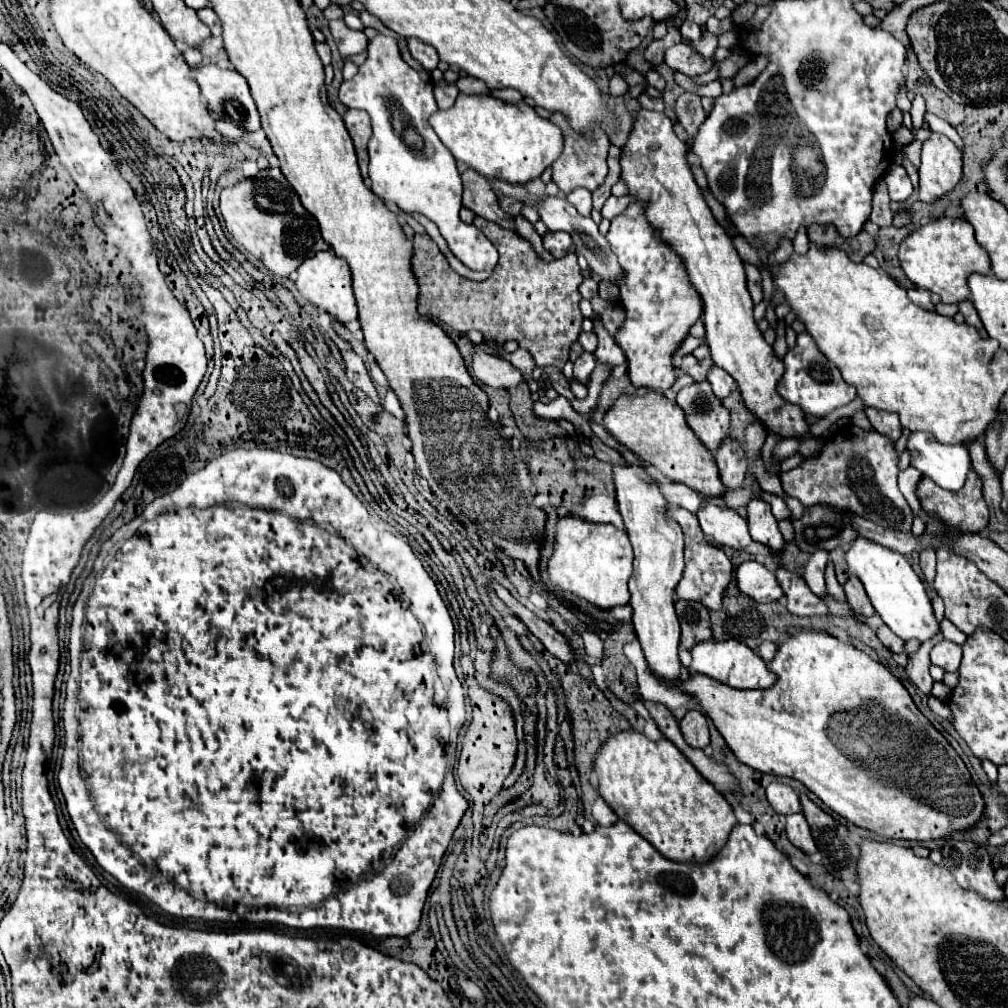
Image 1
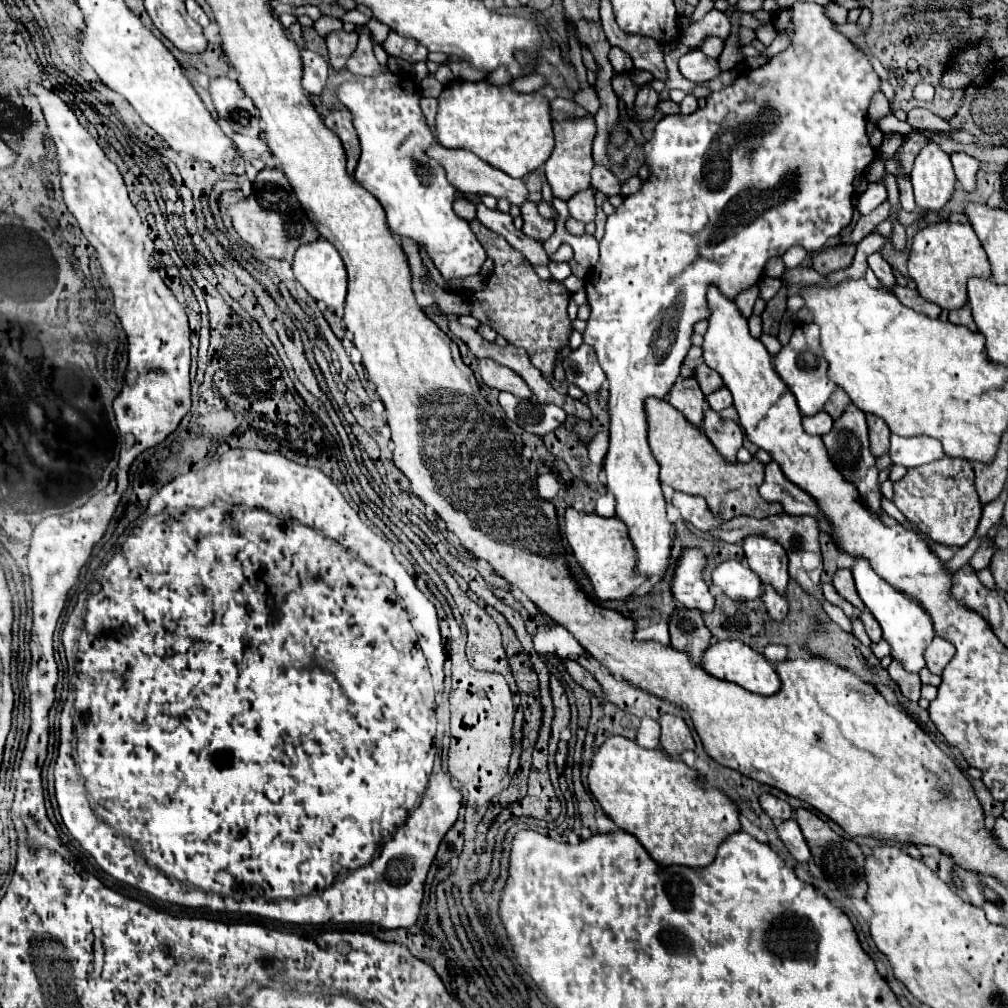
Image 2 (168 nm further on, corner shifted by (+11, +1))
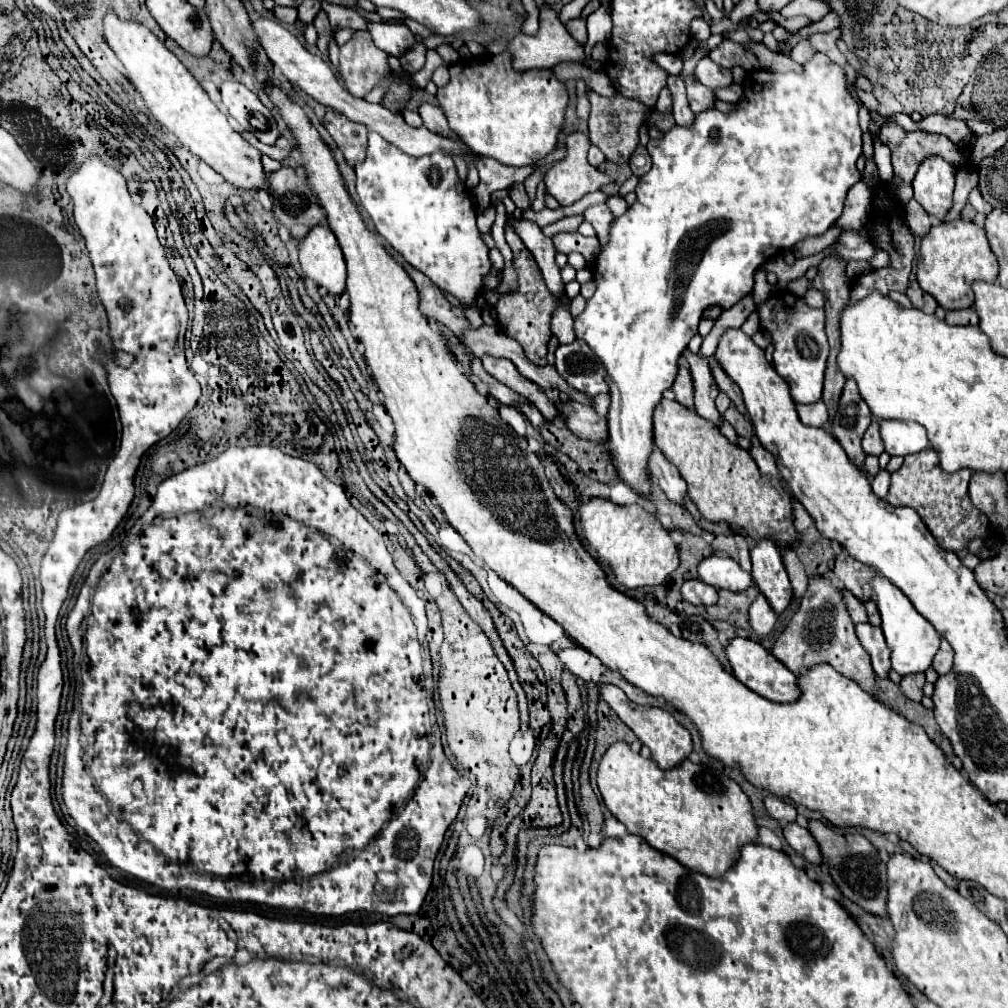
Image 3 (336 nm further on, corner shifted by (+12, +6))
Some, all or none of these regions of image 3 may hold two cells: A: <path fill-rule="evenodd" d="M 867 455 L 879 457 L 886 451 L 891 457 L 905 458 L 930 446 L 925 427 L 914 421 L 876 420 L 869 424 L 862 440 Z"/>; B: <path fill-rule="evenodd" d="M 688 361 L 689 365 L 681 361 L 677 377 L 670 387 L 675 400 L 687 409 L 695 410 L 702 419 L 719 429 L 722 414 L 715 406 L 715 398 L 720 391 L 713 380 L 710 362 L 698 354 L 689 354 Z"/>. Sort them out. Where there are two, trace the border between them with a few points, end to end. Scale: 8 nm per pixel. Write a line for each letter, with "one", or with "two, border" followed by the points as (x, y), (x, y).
A: two, border (879, 420), (879, 434), (885, 450)
B: two, border (689, 364), (693, 385), (694, 409)

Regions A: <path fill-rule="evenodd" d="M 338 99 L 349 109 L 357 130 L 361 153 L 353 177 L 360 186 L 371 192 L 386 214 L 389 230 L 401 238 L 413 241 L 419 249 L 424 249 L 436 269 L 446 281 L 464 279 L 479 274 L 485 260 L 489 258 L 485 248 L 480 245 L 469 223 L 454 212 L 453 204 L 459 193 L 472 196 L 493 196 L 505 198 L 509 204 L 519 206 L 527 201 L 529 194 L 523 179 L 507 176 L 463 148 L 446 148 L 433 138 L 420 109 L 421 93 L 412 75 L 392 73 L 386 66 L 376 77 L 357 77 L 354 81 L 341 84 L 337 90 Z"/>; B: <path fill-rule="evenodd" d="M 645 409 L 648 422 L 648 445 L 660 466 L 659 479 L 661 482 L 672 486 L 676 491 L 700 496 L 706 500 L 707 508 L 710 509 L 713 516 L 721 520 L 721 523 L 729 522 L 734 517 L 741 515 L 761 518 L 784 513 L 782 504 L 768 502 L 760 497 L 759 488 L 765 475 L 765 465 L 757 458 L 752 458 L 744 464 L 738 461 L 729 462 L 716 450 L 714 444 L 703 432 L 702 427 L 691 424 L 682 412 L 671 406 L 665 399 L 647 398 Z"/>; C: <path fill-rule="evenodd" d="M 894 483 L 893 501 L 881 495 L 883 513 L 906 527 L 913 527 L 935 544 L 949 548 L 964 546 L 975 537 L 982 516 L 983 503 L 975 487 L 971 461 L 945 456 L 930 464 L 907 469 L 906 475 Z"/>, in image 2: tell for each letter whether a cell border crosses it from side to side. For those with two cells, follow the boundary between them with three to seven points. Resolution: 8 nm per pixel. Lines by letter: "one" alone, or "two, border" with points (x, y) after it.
A: two, border (436, 140), (425, 150), (425, 153), (443, 168), (447, 179), (458, 194)
B: one
C: two, border (893, 500), (894, 505), (910, 525)

